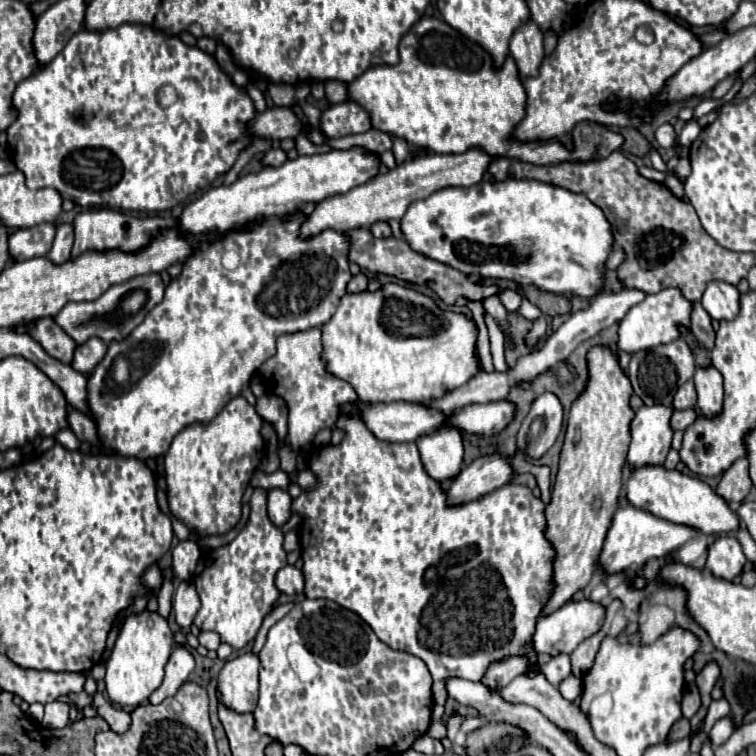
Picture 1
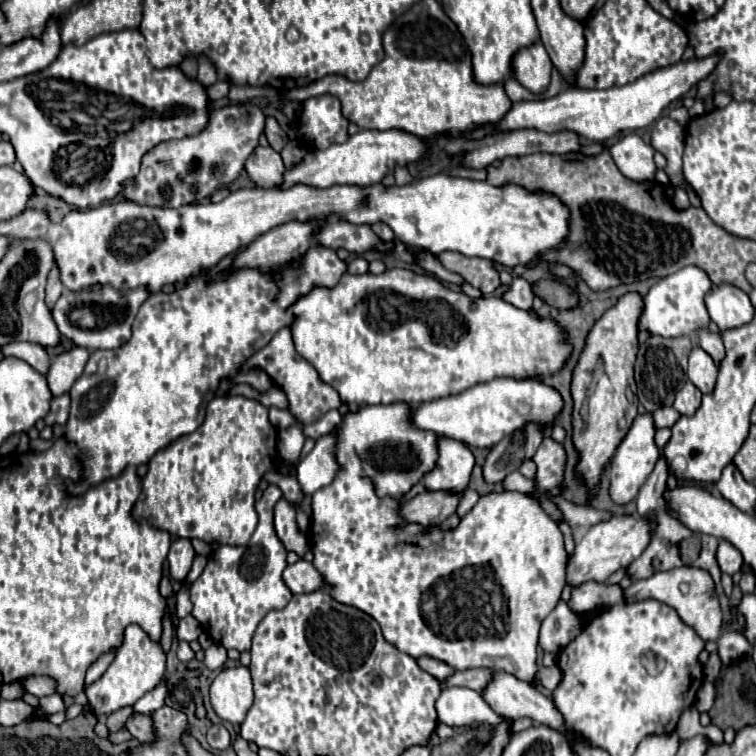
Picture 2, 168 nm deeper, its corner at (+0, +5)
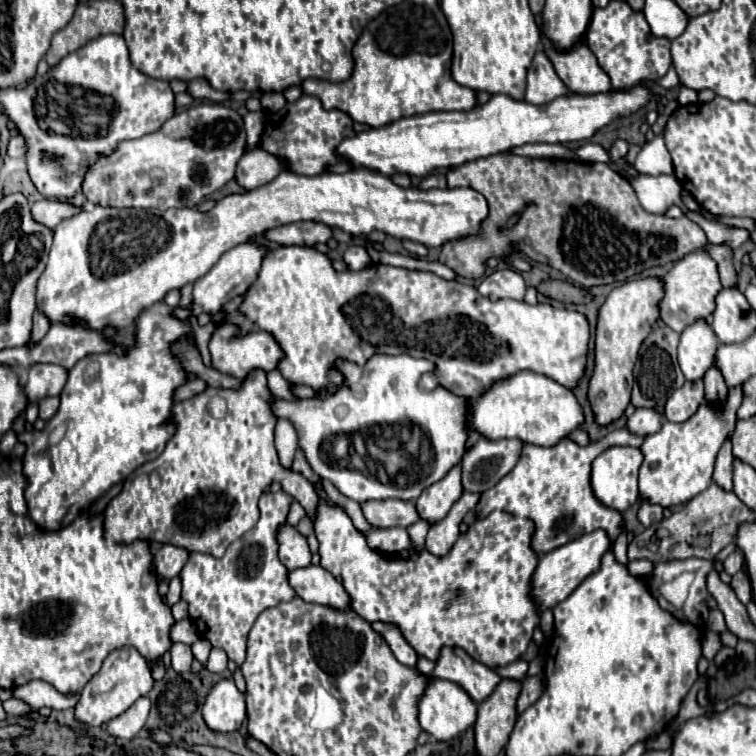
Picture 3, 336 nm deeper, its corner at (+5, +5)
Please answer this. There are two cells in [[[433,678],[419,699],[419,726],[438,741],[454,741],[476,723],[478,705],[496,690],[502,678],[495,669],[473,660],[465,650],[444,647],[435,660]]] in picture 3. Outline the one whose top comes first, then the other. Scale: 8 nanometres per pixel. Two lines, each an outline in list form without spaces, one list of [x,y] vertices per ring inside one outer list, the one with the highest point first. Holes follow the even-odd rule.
[[[442,648],[435,663],[433,677],[454,682],[475,704],[484,702],[503,680],[495,669],[476,662],[460,648]]]
[[[433,677],[423,698],[419,699],[419,726],[438,741],[454,741],[476,723],[478,705],[471,701],[466,691],[454,682]]]

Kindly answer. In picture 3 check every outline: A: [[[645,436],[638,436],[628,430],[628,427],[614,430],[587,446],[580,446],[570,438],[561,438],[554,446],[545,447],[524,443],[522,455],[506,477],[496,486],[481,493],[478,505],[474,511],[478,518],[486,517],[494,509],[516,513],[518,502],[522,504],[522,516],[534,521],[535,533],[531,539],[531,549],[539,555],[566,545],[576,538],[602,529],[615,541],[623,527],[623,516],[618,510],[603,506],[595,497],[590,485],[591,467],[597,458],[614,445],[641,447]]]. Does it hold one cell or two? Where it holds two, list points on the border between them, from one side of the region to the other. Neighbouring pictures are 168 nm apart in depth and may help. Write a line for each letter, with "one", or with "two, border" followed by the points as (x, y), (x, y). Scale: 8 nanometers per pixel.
A: one

